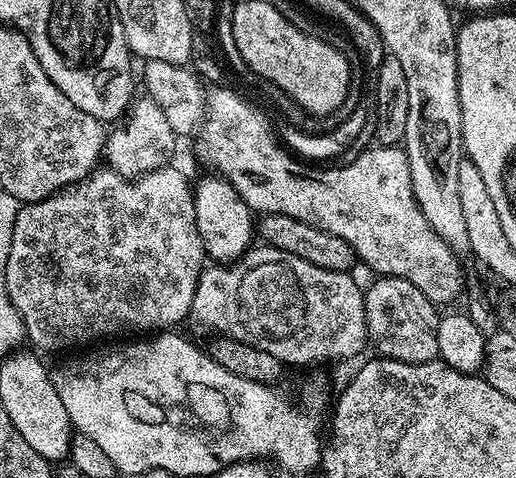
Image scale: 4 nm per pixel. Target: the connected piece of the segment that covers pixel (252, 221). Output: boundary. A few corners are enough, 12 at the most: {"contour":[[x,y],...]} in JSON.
{"contour":[[218,175],[193,185],[203,252],[230,263],[252,248],[253,211]]}

